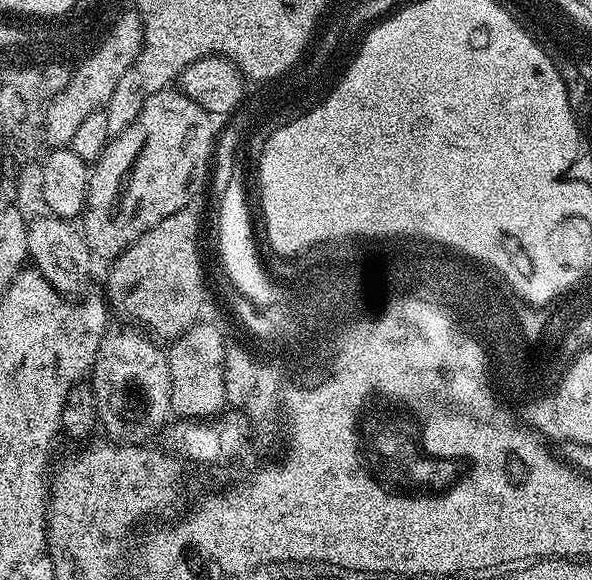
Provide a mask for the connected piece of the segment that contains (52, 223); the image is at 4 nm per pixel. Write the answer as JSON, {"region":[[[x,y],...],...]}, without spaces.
{"region":[[[51,215],[43,216],[28,221],[28,255],[31,264],[62,296],[69,299],[79,298],[89,292],[94,255],[84,242],[83,232],[77,226],[75,229],[71,220]]]}

